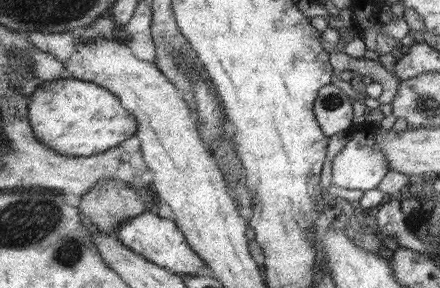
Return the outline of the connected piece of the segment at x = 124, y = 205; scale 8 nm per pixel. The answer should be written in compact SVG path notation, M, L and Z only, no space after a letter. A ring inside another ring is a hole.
M101 179L81 197L78 209L89 221L106 234L116 233L116 227L126 219L145 211L143 200L123 181Z

